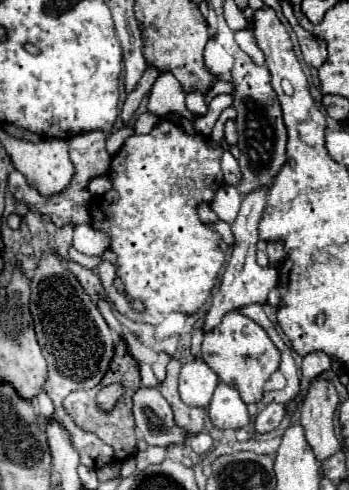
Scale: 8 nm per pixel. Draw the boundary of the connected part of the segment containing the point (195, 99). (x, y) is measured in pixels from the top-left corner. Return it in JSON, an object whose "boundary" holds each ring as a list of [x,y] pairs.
{"boundary":[[[190,90],[186,94],[186,106],[190,112],[194,112],[196,116],[202,116],[208,108],[206,108],[206,102],[204,102],[204,94],[198,92],[198,90]]]}

